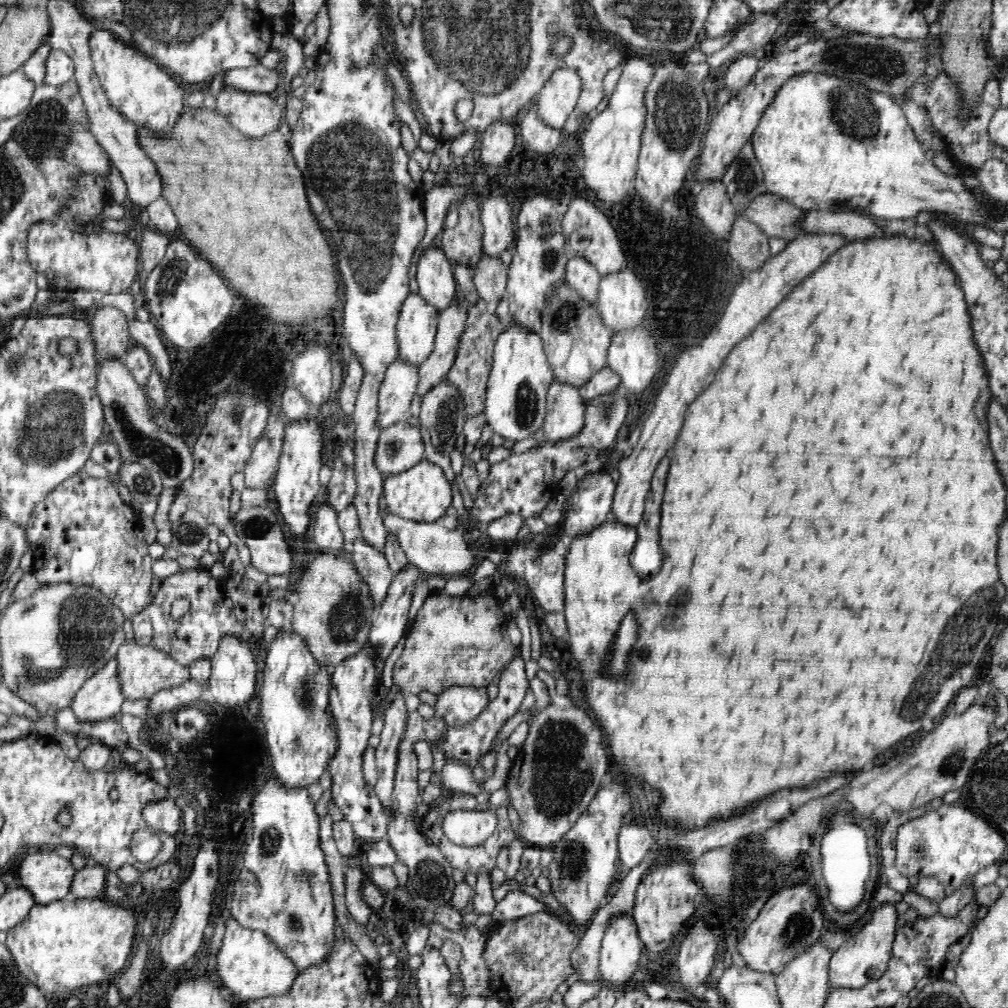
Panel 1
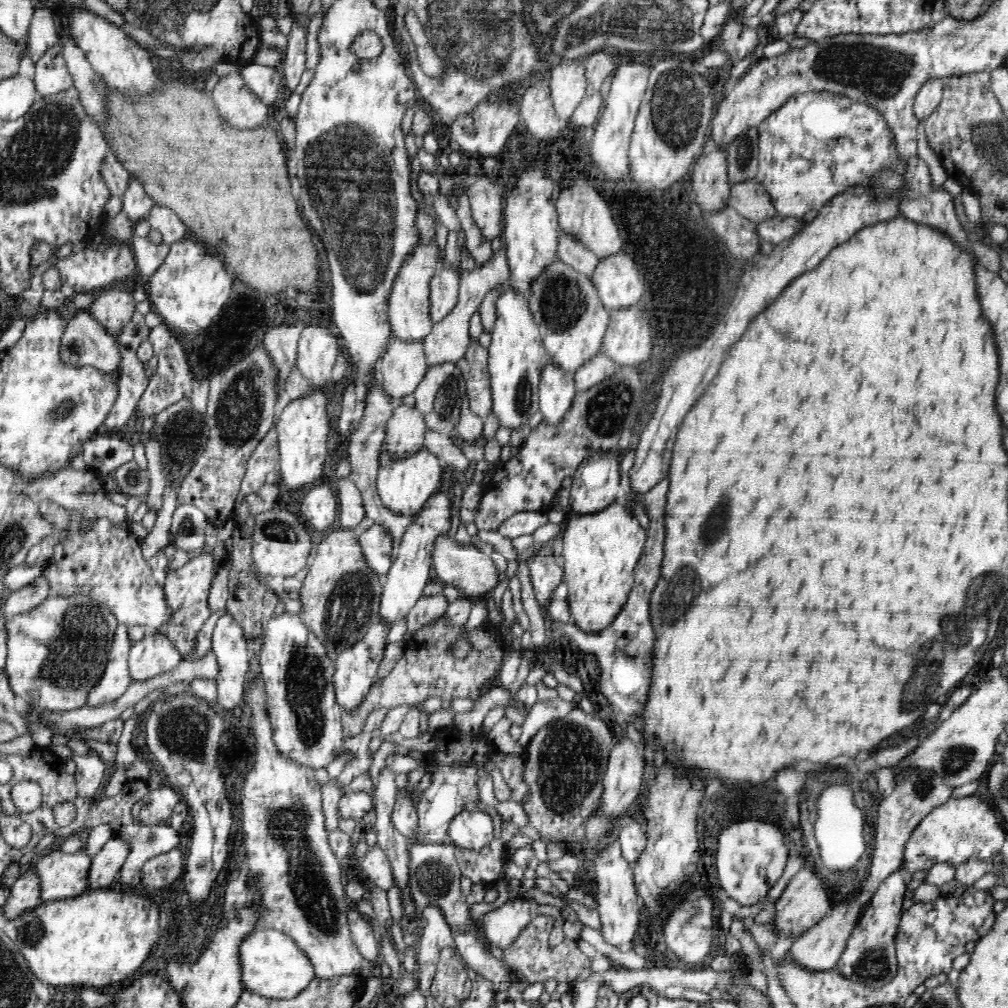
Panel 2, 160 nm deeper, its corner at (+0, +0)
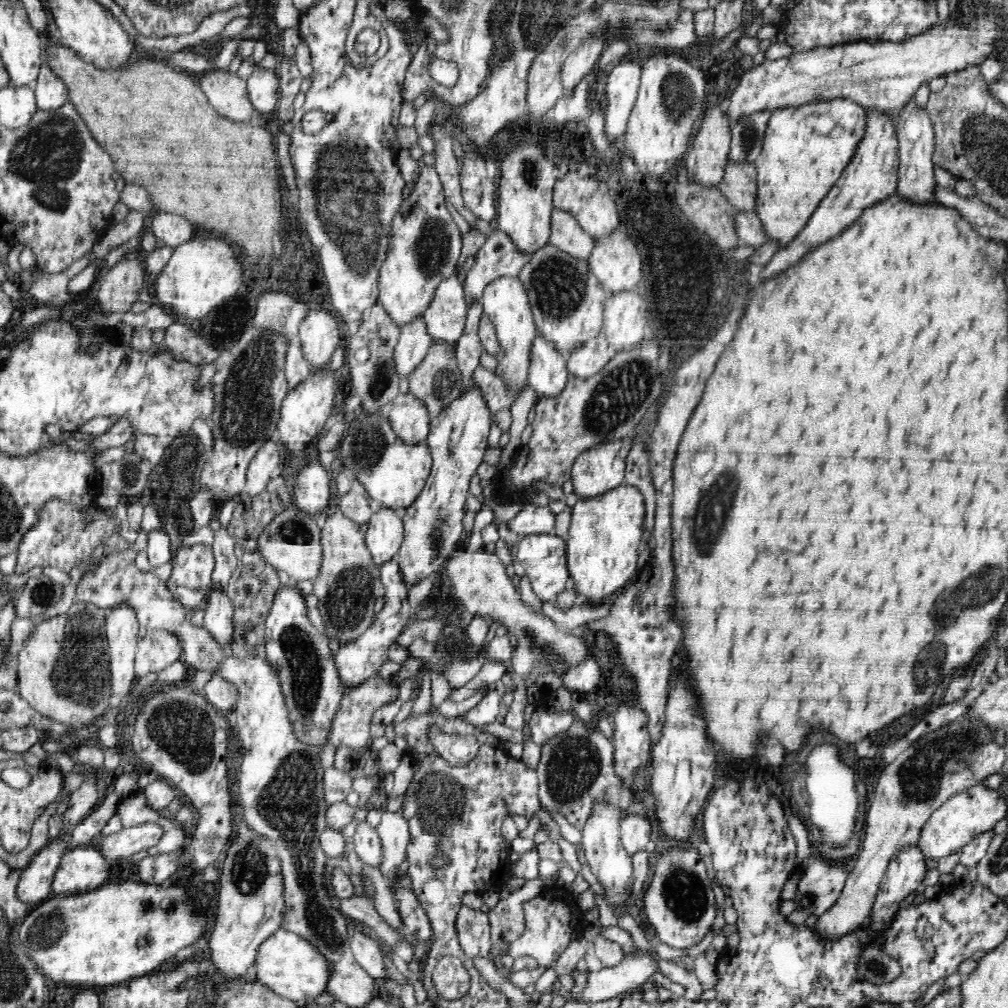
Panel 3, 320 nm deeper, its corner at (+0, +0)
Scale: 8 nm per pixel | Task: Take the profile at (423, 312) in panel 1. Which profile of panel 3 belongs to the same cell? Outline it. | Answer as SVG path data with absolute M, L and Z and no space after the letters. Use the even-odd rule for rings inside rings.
M425 165L393 220L392 250L381 266L377 300L399 328L408 327L423 316L438 282L456 274L456 267L461 264L462 233L444 200L441 177L432 165Z

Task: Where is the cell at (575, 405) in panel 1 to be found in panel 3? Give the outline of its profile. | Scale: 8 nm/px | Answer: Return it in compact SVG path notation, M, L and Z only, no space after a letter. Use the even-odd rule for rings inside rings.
M536 335L530 348L530 373L528 386L540 399L557 399L562 396L568 383L569 369L566 355L558 348Z

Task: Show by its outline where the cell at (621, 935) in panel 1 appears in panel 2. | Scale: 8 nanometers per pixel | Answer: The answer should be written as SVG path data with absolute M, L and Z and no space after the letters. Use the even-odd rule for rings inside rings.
M616 843L612 848L601 852L594 863L594 881L597 890L597 911L601 920L601 934L609 945L617 948L631 948L636 938L638 922L640 920L640 907L638 906L638 893L634 890L633 870Z

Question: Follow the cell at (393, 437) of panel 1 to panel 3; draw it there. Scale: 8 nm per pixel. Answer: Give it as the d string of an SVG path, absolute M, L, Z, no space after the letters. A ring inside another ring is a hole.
M398 394L386 409L394 434L406 444L427 440L431 417L425 403L412 394Z

